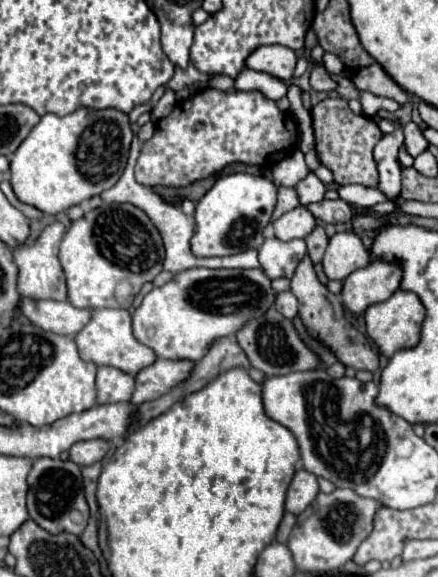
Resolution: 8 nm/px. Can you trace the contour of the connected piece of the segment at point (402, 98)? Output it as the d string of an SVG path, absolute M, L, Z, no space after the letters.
M372 63L370 67L362 67L352 81L358 89L370 91L380 97L394 99L400 105L408 101L408 93L382 69L380 63Z

